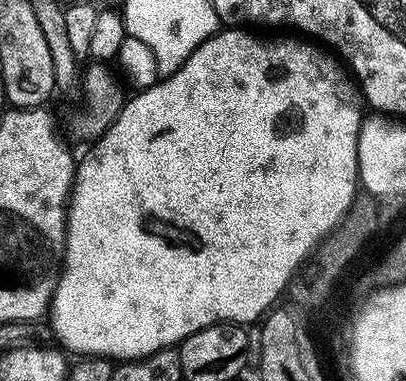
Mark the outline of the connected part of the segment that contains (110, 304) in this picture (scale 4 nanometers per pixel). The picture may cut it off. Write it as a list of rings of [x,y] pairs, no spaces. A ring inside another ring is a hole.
[[[221,30],[221,31],[218,31],[218,32],[217,32],[217,33],[216,33],[216,34],[214,34],[214,35],[212,35],[212,36],[210,36],[210,37],[209,37],[209,39],[207,39],[207,40],[204,40],[204,41],[203,41],[203,43],[202,43],[202,44],[201,44],[201,45],[200,45],[200,46],[198,46],[198,48],[197,48],[197,49],[196,49],[196,50],[195,50],[195,51],[194,51],[194,52],[193,52],[193,53],[192,53],[192,54],[191,54],[191,56],[190,56],[190,58],[189,58],[189,60],[188,60],[188,61],[186,61],[186,63],[185,63],[185,64],[184,64],[184,65],[182,65],[182,67],[181,67],[181,68],[180,68],[180,69],[178,69],[178,71],[177,71],[177,72],[176,72],[176,73],[174,73],[174,75],[173,75],[173,76],[167,76],[167,77],[164,77],[164,79],[162,79],[162,80],[161,80],[161,81],[160,81],[160,82],[158,82],[158,83],[157,83],[157,84],[156,84],[156,85],[154,85],[154,87],[153,87],[153,88],[146,88],[146,89],[144,89],[144,90],[141,90],[141,91],[138,91],[138,92],[137,92],[137,93],[136,93],[136,95],[137,95],[137,97],[135,97],[135,98],[134,98],[134,100],[133,100],[133,97],[132,97],[132,99],[130,99],[130,100],[129,100],[129,101],[128,101],[128,103],[126,103],[126,106],[125,106],[125,108],[124,108],[124,109],[123,109],[123,110],[122,110],[122,111],[121,111],[121,113],[120,113],[120,114],[119,114],[119,118],[118,118],[118,119],[117,119],[117,121],[116,121],[116,122],[114,122],[114,123],[113,123],[113,124],[112,124],[112,125],[111,125],[111,127],[109,127],[109,131],[108,131],[108,132],[106,132],[106,133],[105,133],[105,135],[104,135],[104,136],[102,136],[102,137],[101,137],[101,139],[100,139],[100,140],[98,140],[98,141],[96,141],[96,144],[95,144],[95,147],[94,147],[94,148],[97,148],[97,149],[95,149],[95,150],[94,150],[94,152],[93,152],[93,153],[91,153],[91,154],[90,154],[90,156],[89,156],[89,157],[87,157],[87,158],[86,158],[86,160],[85,160],[85,161],[84,161],[84,160],[83,160],[83,159],[82,159],[82,160],[81,160],[81,161],[80,161],[80,164],[79,164],[79,167],[78,167],[78,170],[77,170],[77,183],[76,183],[76,184],[74,184],[74,185],[73,185],[73,194],[72,194],[72,197],[71,197],[71,203],[70,203],[70,205],[69,205],[69,233],[68,233],[68,234],[67,234],[67,242],[68,242],[68,243],[69,243],[69,246],[68,246],[68,249],[67,249],[67,251],[66,251],[66,254],[65,254],[65,262],[64,262],[64,265],[63,265],[63,271],[62,271],[62,274],[61,274],[61,281],[60,281],[60,282],[59,282],[59,286],[58,286],[58,287],[57,287],[57,292],[56,292],[56,294],[55,294],[55,295],[54,295],[54,296],[53,296],[53,307],[52,307],[52,309],[51,309],[51,321],[52,321],[52,320],[53,320],[53,332],[54,332],[54,334],[55,334],[55,335],[57,335],[57,336],[58,336],[58,338],[59,338],[59,339],[61,339],[61,344],[62,344],[62,345],[61,345],[61,344],[60,344],[60,347],[61,347],[61,348],[62,348],[62,349],[64,349],[64,351],[65,351],[65,352],[66,352],[66,353],[69,353],[69,354],[72,354],[72,352],[74,352],[74,354],[75,354],[75,355],[77,355],[77,358],[100,358],[100,359],[103,359],[103,360],[107,360],[107,361],[110,361],[110,362],[124,362],[124,361],[126,361],[126,360],[142,360],[142,359],[143,359],[143,358],[147,358],[147,357],[148,357],[148,356],[150,356],[150,355],[151,355],[151,354],[155,354],[155,353],[156,353],[156,352],[158,352],[158,351],[159,351],[159,350],[163,350],[163,349],[164,349],[164,348],[177,348],[177,347],[178,347],[178,346],[180,346],[180,345],[182,345],[182,344],[184,344],[184,343],[186,343],[186,342],[188,342],[188,340],[190,340],[190,339],[191,339],[191,338],[192,338],[192,337],[193,337],[193,336],[194,336],[194,335],[195,335],[195,334],[199,334],[199,333],[200,333],[200,332],[202,332],[202,331],[203,331],[203,330],[207,330],[207,329],[208,329],[208,328],[214,328],[214,327],[215,327],[215,326],[216,326],[216,325],[217,325],[217,324],[231,324],[231,325],[234,325],[234,326],[249,326],[249,323],[251,323],[251,322],[252,322],[252,320],[253,320],[253,319],[255,319],[255,318],[256,318],[256,316],[260,316],[260,318],[261,318],[261,317],[264,317],[264,316],[265,316],[265,315],[266,315],[266,313],[268,313],[268,312],[269,312],[269,311],[270,311],[270,309],[272,309],[272,308],[273,308],[273,307],[274,307],[274,305],[276,305],[276,304],[277,304],[277,303],[275,303],[275,302],[276,302],[276,300],[277,300],[277,299],[279,299],[279,298],[281,298],[281,299],[282,299],[282,297],[284,297],[284,296],[285,296],[285,295],[286,295],[286,289],[287,289],[287,288],[288,288],[288,287],[289,287],[289,284],[290,284],[290,283],[291,283],[291,282],[292,282],[292,281],[293,281],[293,280],[294,280],[294,277],[295,277],[295,276],[297,276],[297,275],[298,275],[298,273],[300,273],[300,272],[301,272],[301,270],[302,270],[302,268],[303,268],[303,265],[304,265],[304,264],[305,264],[305,263],[306,263],[306,261],[308,261],[308,260],[309,260],[309,259],[310,259],[310,257],[312,257],[312,256],[313,256],[313,255],[314,255],[314,253],[315,253],[315,252],[317,252],[317,250],[318,250],[318,248],[319,248],[319,247],[320,247],[320,246],[321,246],[321,245],[322,245],[322,244],[324,244],[324,243],[325,243],[325,240],[326,240],[326,239],[328,239],[328,238],[329,238],[329,237],[330,237],[330,236],[331,236],[331,235],[332,235],[332,233],[333,233],[333,232],[334,232],[334,231],[336,231],[336,229],[337,229],[337,228],[339,228],[339,227],[340,227],[340,226],[341,226],[341,225],[342,225],[342,221],[343,221],[343,220],[344,220],[344,219],[345,219],[345,217],[346,217],[346,216],[347,216],[347,215],[348,215],[348,213],[349,213],[349,212],[350,212],[350,209],[351,209],[351,208],[353,208],[353,207],[354,207],[354,204],[355,204],[355,201],[353,201],[353,199],[355,199],[355,198],[356,198],[356,196],[357,196],[357,188],[358,188],[358,192],[359,192],[359,177],[360,177],[360,174],[361,174],[361,171],[360,171],[360,170],[359,170],[359,134],[360,134],[360,133],[361,133],[361,126],[362,126],[362,123],[363,123],[363,115],[362,115],[362,116],[361,116],[361,108],[362,108],[362,109],[363,109],[363,97],[362,97],[362,95],[361,95],[361,93],[360,93],[360,91],[359,91],[359,88],[358,88],[358,85],[357,85],[357,84],[356,84],[356,83],[354,83],[354,81],[353,81],[353,80],[352,80],[352,79],[351,79],[351,76],[350,76],[350,73],[349,73],[349,72],[348,72],[348,71],[347,71],[347,68],[346,68],[346,65],[345,65],[345,64],[344,64],[344,63],[342,63],[342,61],[341,61],[341,60],[340,60],[340,59],[338,59],[338,57],[337,57],[337,56],[336,56],[336,55],[333,55],[333,54],[330,54],[330,53],[329,53],[329,52],[328,52],[328,51],[325,51],[325,50],[322,50],[322,49],[321,49],[321,48],[320,48],[320,47],[318,47],[318,45],[317,45],[317,44],[316,44],[316,43],[313,43],[313,42],[306,42],[306,41],[305,41],[305,40],[304,40],[304,39],[301,39],[301,38],[293,38],[293,39],[297,39],[297,40],[273,40],[273,41],[269,41],[269,40],[260,40],[260,38],[259,38],[259,37],[257,37],[257,36],[252,36],[252,34],[251,34],[251,33],[249,33],[249,32],[252,32],[252,31],[249,31],[249,30]]]

